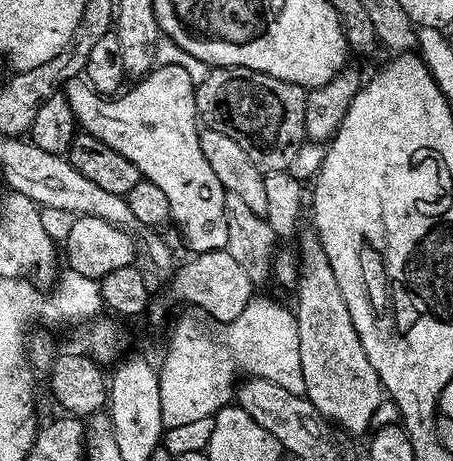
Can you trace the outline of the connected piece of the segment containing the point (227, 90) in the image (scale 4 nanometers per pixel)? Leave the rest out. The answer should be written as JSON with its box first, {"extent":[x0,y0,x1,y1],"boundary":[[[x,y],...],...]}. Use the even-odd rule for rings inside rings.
{"extent":[195,67,307,174],"boundary":[[[212,67],[195,90],[195,111],[200,121],[233,138],[264,174],[287,170],[305,143],[306,101],[307,92],[301,85],[248,68]]]}

